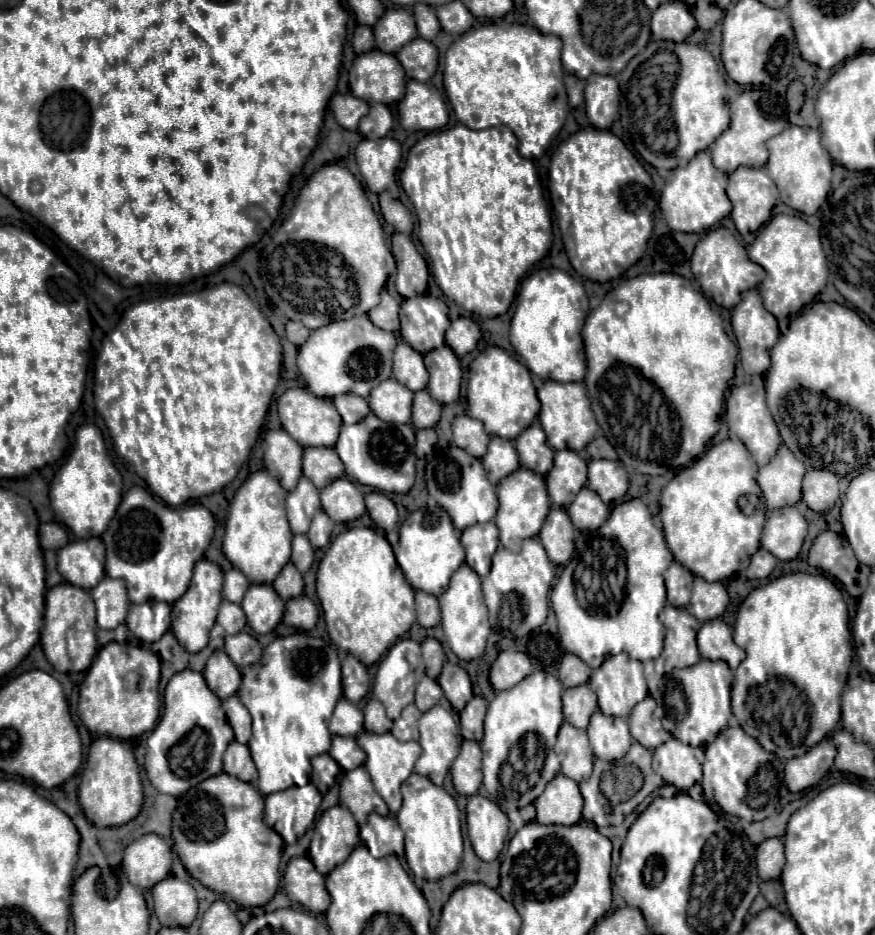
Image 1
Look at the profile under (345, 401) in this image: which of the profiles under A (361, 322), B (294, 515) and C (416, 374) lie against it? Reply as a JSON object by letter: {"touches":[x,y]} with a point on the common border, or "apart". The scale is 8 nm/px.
{"A":{"touches":[347,393]},"B":"apart","C":"apart"}

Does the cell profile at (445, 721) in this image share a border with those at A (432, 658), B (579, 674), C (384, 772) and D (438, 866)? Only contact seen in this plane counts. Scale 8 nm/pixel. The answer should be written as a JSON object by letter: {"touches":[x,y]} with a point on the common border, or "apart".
{"A":"apart","B":"apart","C":{"touches":[419,757]},"D":{"touches":[428,779]}}

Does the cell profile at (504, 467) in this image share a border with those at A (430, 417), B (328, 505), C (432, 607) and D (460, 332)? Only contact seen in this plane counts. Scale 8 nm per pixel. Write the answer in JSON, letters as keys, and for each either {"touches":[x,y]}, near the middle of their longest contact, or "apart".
{"A":"apart","B":"apart","C":"apart","D":"apart"}

